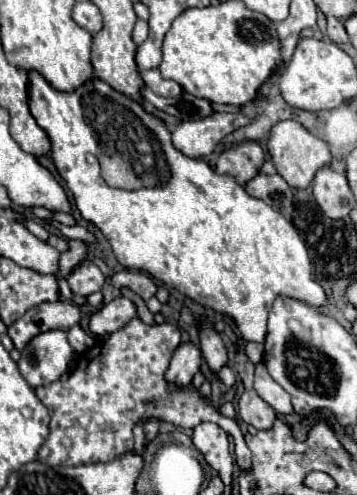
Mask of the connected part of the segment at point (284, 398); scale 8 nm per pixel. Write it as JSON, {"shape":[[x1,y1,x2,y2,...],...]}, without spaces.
{"shape":[[263,363,255,365,255,391,257,395,267,401,277,413,293,413,291,397,289,393,267,373,267,367]]}

